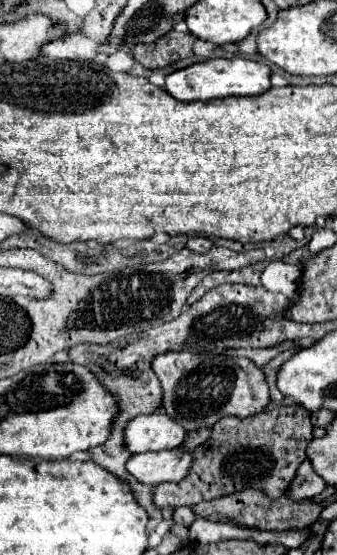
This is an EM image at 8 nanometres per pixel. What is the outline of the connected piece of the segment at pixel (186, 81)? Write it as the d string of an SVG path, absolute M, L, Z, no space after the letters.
M217 58L217 60L205 60L197 62L189 68L177 70L167 76L165 90L181 100L213 100L213 98L225 98L225 96L257 96L271 88L271 70L267 64L249 60L249 58Z

